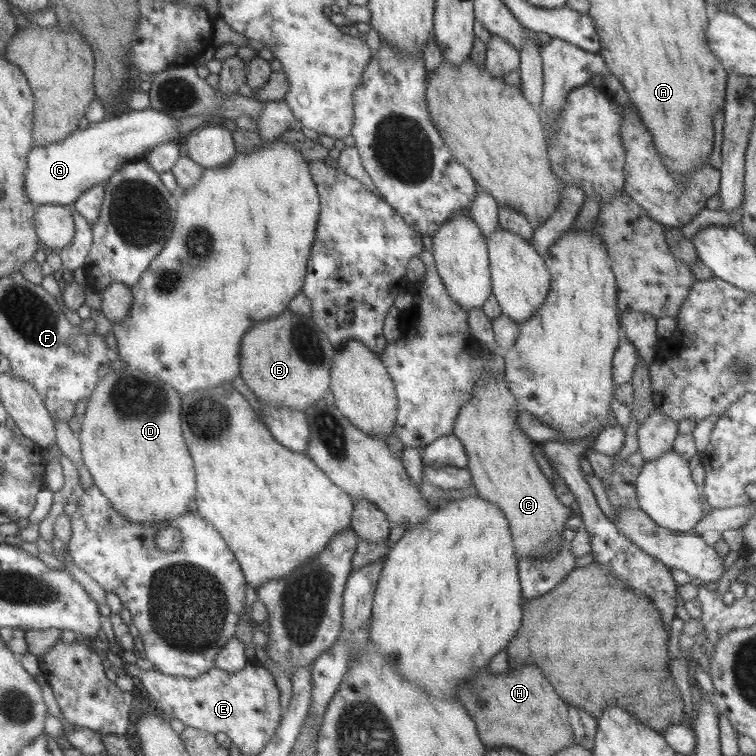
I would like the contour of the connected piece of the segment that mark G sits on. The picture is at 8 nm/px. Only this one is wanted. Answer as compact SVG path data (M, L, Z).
M153 108L133 110L119 114L119 116L107 116L97 123L88 123L87 127L82 130L77 127L60 141L31 147L31 152L27 153L27 167L25 167L25 181L23 181L25 198L35 205L73 205L77 197L85 190L99 183L106 183L107 179L123 166L123 163L146 158L147 153L153 147L163 142L183 140L184 137L177 132L177 127L179 127L177 123L179 119L163 114L163 112L157 112Z

